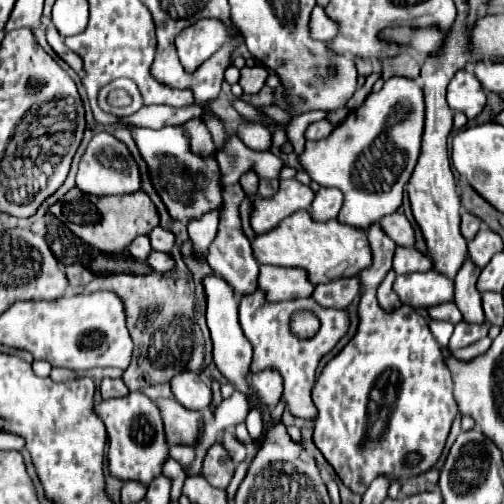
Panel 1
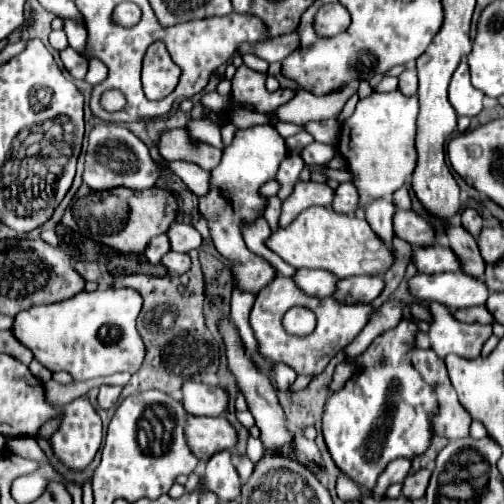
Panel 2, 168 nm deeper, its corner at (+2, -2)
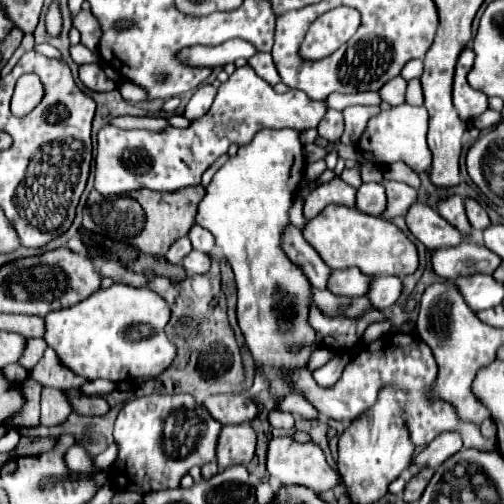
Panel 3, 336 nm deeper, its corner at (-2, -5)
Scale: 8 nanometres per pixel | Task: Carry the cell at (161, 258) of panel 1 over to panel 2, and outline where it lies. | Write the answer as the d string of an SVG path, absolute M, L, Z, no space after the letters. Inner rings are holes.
M169 252L161 258L161 264L169 270L169 272L175 272L175 274L183 274L189 270L191 262L189 262L189 256L187 254L179 254L179 252Z

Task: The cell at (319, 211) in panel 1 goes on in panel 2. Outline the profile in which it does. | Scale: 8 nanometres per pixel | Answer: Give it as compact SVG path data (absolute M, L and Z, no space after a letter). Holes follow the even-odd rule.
M351 182L339 184L339 188L335 190L335 198L331 202L331 208L339 214L353 214L357 206L357 190L355 186L351 186Z

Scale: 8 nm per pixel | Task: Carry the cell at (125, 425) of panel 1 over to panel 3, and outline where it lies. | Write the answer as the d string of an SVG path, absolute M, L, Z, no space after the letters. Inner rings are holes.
M153 393L153 395L143 395L135 397L125 403L125 407L119 411L117 421L115 421L115 443L119 445L119 455L113 465L113 479L117 489L121 491L159 491L159 489L173 489L179 487L179 481L185 473L189 473L191 467L199 465L203 467L205 463L211 463L215 459L215 449L217 449L217 439L221 433L223 425L215 421L207 409L203 409L201 403L195 401L193 395L187 393Z

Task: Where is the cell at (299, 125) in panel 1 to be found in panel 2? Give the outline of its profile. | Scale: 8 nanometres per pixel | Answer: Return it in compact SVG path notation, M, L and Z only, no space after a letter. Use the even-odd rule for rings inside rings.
M314 141L301 152L301 158L307 165L328 165L339 154L337 145L322 144Z

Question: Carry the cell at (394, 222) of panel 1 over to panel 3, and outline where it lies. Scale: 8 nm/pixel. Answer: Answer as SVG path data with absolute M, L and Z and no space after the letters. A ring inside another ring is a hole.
M413 203L411 209L405 215L409 231L429 249L441 249L441 247L455 247L463 243L463 235L457 227L453 227L449 221L443 221L443 217L425 203Z

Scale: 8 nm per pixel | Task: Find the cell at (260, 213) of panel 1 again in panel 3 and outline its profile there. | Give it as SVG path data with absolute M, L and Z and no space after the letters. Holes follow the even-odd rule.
M335 177L333 181L323 183L311 191L311 195L305 201L303 213L307 219L313 219L325 209L325 205L331 205L331 203L355 207L355 193L357 193L355 187L347 185L341 177Z

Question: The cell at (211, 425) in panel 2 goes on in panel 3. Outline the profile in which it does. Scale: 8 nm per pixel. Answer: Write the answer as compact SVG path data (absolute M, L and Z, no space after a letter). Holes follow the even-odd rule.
M251 423L225 425L217 449L219 471L223 471L229 465L247 465L255 455L255 445L257 435Z

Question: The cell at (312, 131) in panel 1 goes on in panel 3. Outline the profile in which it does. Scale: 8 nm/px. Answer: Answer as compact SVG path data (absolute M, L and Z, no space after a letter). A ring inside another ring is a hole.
M331 109L331 113L327 113L327 117L323 117L323 121L319 123L319 135L327 141L339 141L343 135L343 115L341 111Z

